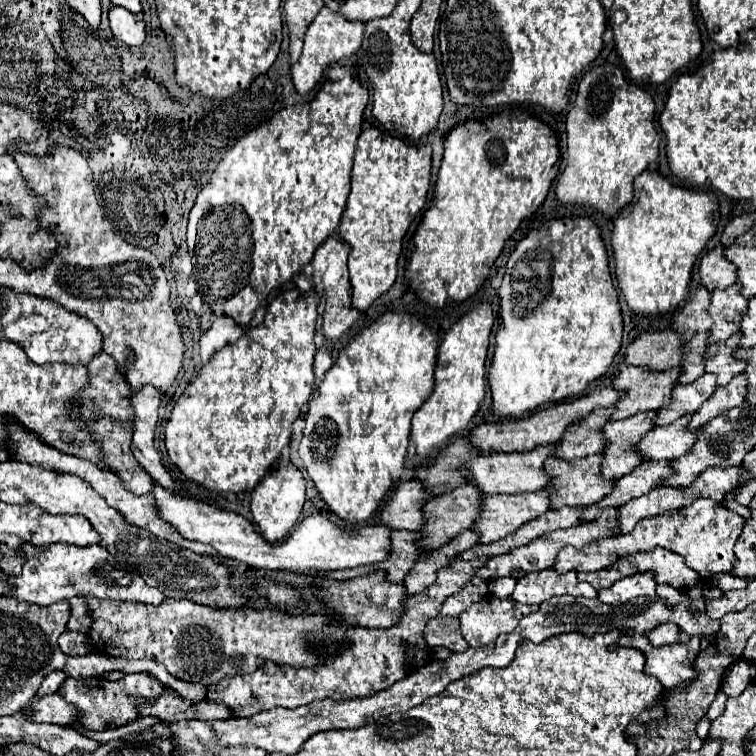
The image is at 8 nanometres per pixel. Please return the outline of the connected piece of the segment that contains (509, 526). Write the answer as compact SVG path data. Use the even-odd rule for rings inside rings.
M549 489L537 493L489 495L483 499L481 515L475 521L475 531L481 535L479 543L493 543L515 533L525 521L539 517L551 509Z

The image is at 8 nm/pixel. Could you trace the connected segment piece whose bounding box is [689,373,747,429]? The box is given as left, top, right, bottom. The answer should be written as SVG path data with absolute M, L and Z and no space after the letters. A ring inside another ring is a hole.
M745 373L735 375L733 381L729 381L729 385L719 387L717 393L713 393L713 397L709 397L709 401L705 401L705 405L701 405L701 409L697 413L693 413L689 427L697 429L697 427L709 423L719 413L723 413L735 405L741 405L745 401L745 389L747 389Z

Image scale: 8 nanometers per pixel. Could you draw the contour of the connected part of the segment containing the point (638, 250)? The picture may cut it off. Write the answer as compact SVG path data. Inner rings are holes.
M643 171L635 181L633 201L621 211L615 219L615 229L611 235L611 247L615 257L615 275L619 289L625 297L629 309L643 319L653 319L659 315L667 315L679 307L689 297L691 271L705 243L713 237L719 225L719 203L717 197L709 191L673 187L659 173Z

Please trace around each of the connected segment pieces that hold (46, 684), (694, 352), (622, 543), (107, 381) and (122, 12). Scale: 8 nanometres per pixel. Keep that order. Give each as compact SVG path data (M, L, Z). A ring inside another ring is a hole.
M61 671L49 673L49 675L43 679L41 687L37 689L37 695L35 695L35 697L45 697L47 693L55 693L55 691L61 687L61 683L63 683L65 679L67 679L67 675L61 673Z
M709 331L697 333L691 337L691 341L685 341L685 359L681 363L681 379L679 383L691 383L697 377L705 373L705 349L707 349L707 337Z
M697 499L691 505L687 505L685 509L673 509L669 513L641 519L635 525L635 529L627 535L599 539L583 549L565 547L559 551L553 569L557 573L567 573L567 571L589 573L589 571L605 569L621 557L641 553L641 551L651 551L653 547L663 547L663 549L683 555L687 565L691 569L695 569L699 575L711 577L721 571L733 571L733 561L737 561L733 547L741 535L743 523L745 523L745 519L741 515L733 513L731 509L725 509L721 503L715 503L709 499Z
M99 353L97 357L93 357L87 365L87 371L89 371L89 383L79 391L77 401L69 405L69 419L73 419L77 427L85 429L91 437L97 439L97 447L101 449L103 461L107 463L109 471L113 471L123 481L125 489L129 489L135 495L147 495L155 481L137 463L137 459L129 449L131 423L133 423L133 411L129 407L131 387L117 371L117 361L113 361L113 357L109 357L107 353Z
M125 7L109 9L111 33L125 45L141 45L145 41L145 23L139 15L129 13Z

